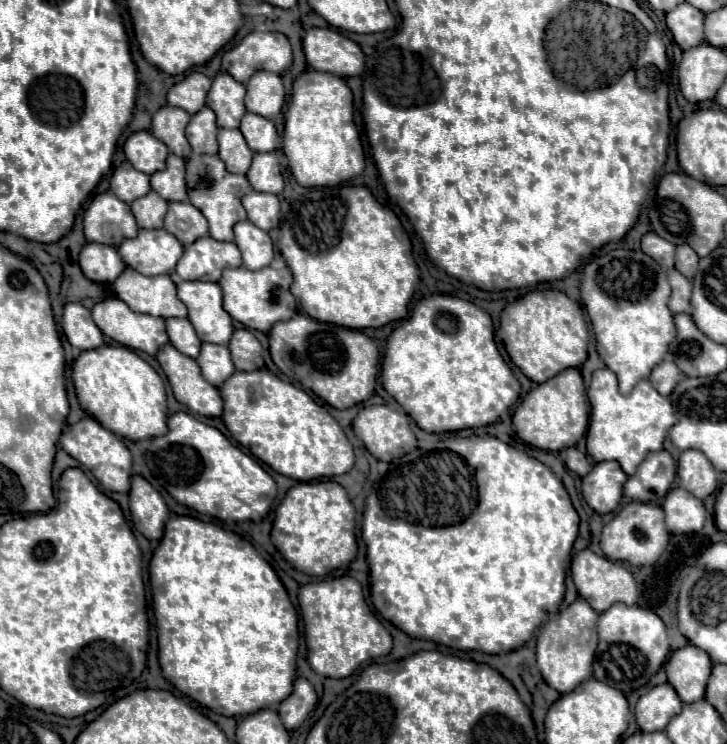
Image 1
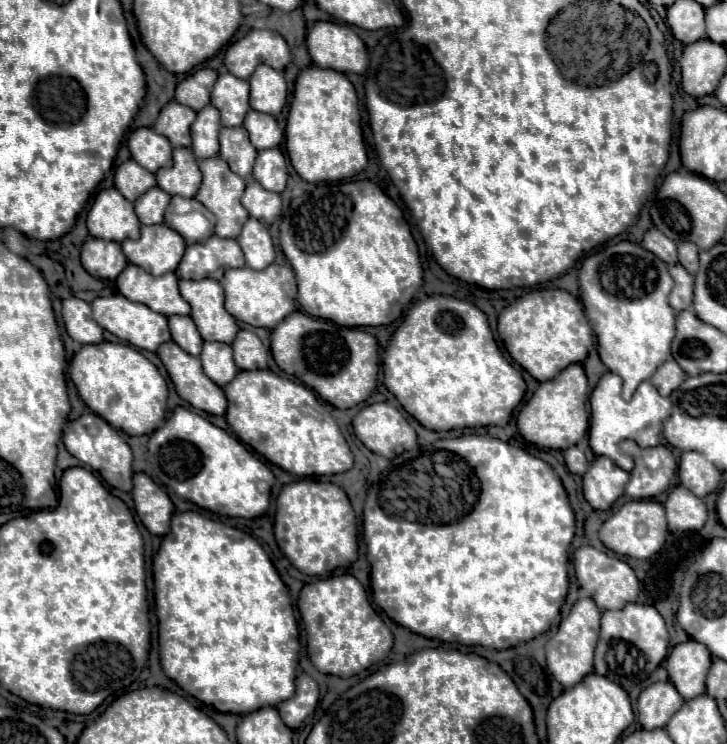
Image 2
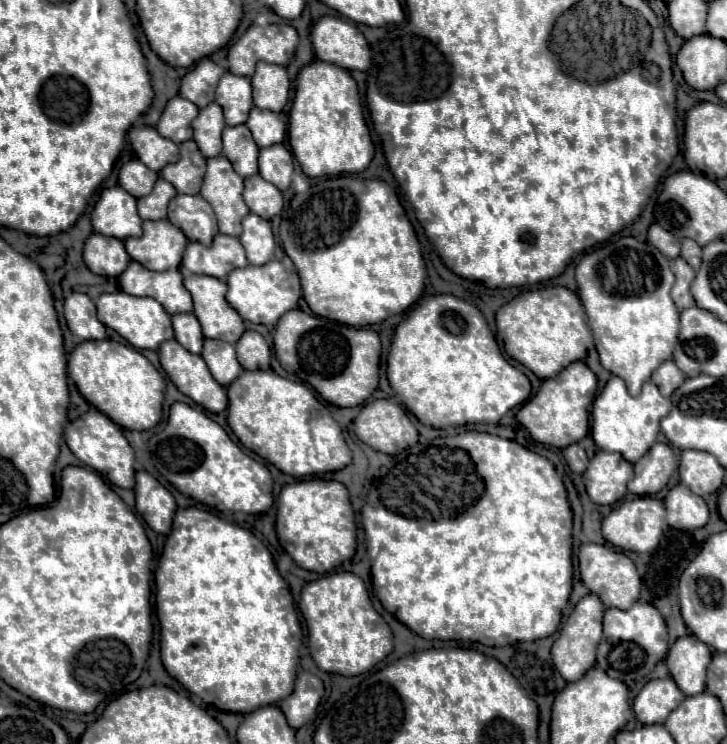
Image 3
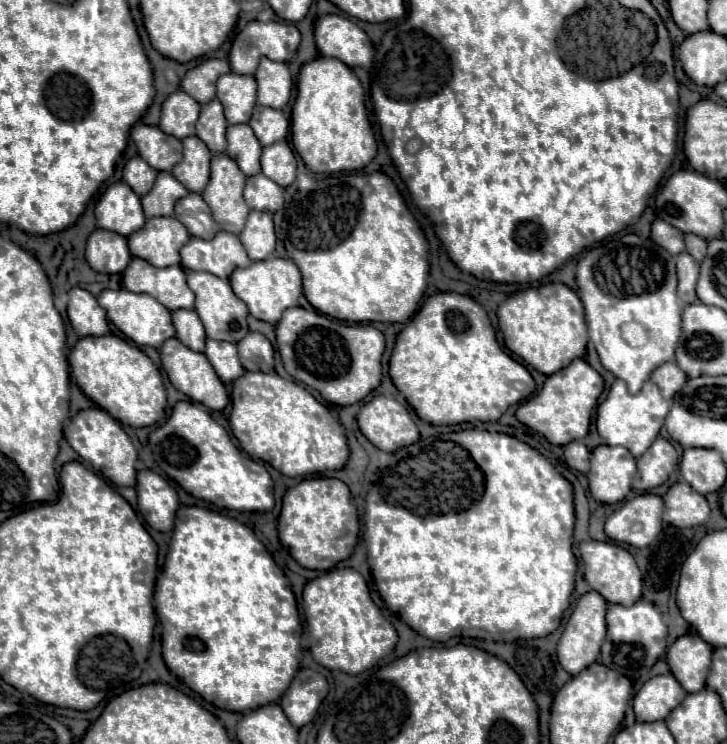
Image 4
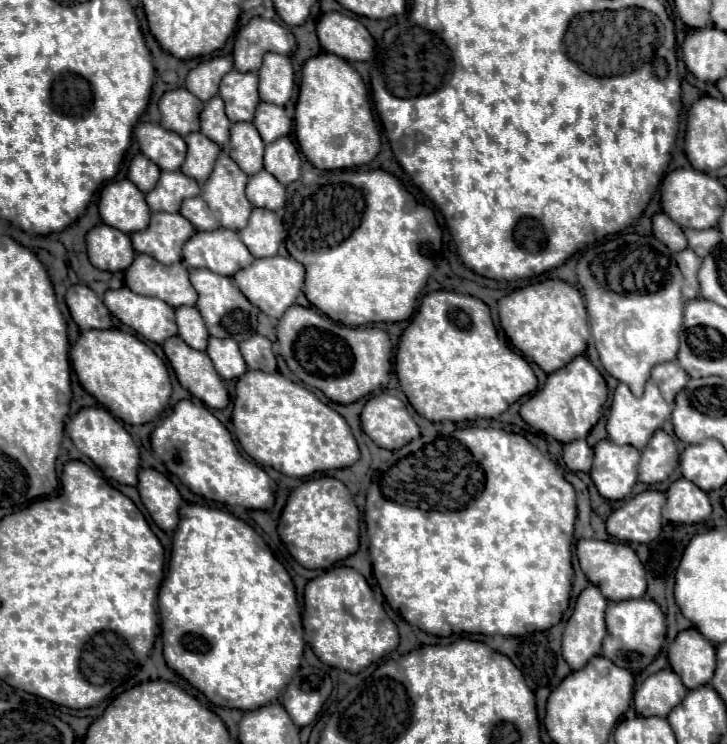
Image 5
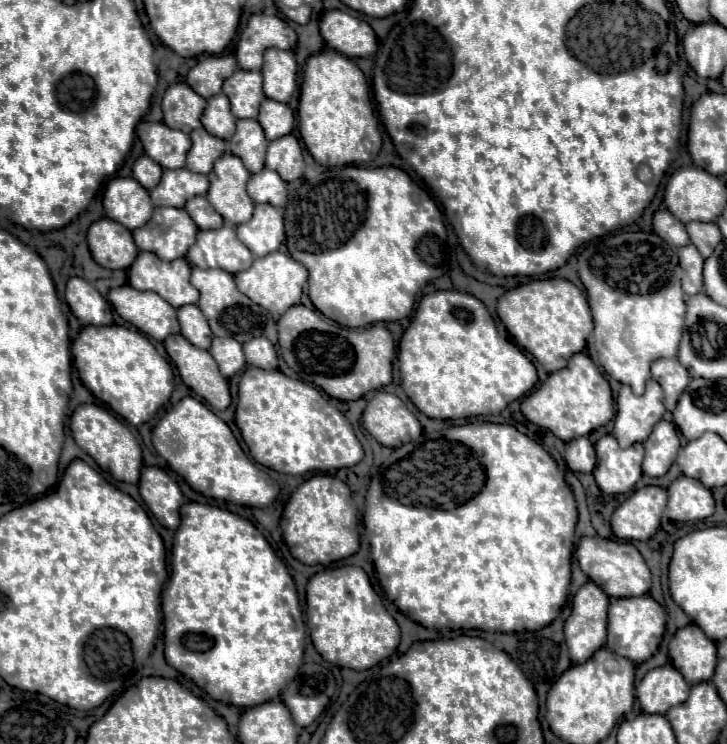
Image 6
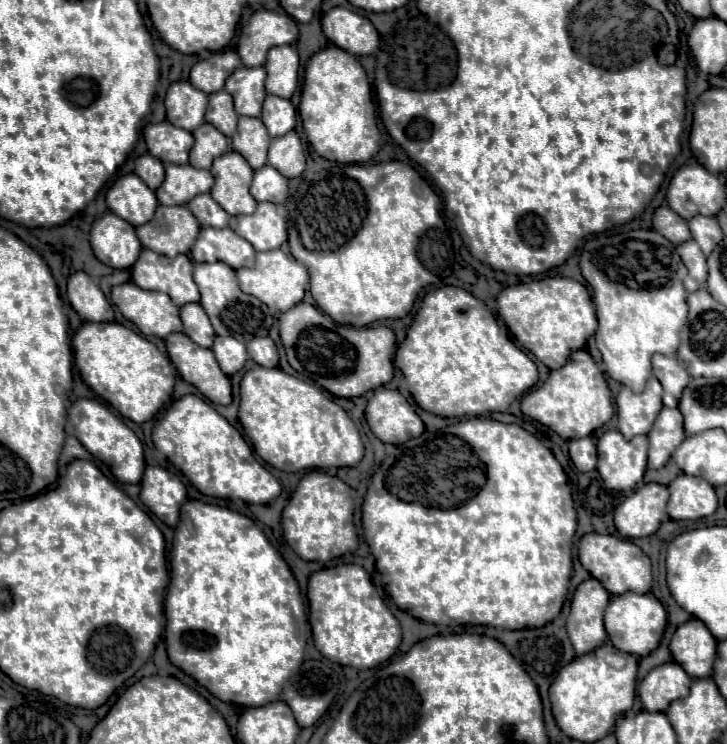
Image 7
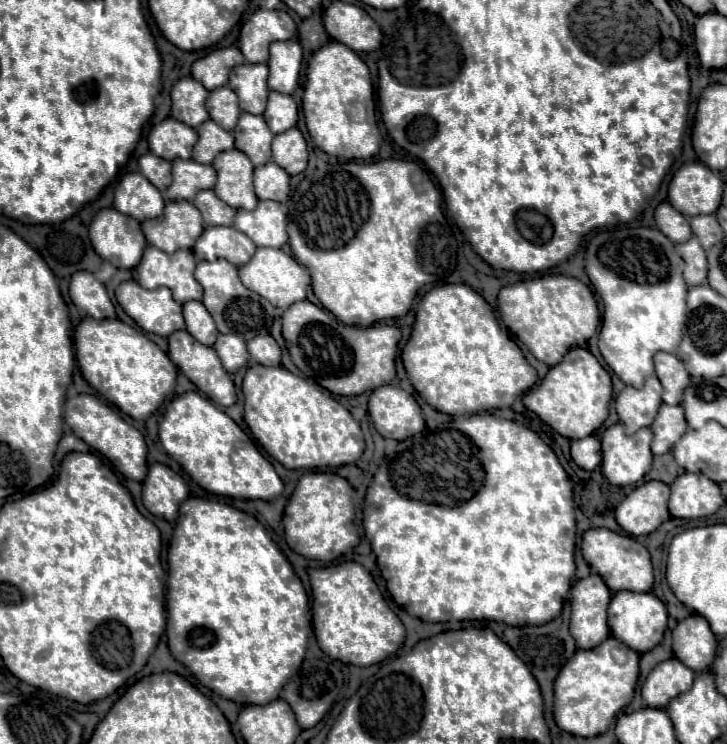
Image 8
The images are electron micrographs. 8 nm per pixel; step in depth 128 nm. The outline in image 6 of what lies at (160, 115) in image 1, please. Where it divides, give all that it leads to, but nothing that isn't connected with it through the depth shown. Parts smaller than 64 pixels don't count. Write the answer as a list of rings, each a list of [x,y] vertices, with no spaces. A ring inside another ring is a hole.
[[[174,84],[166,90],[162,100],[164,110],[164,124],[176,130],[182,130],[184,134],[190,134],[192,130],[200,128],[200,116],[204,112],[206,100],[192,92],[188,84]]]

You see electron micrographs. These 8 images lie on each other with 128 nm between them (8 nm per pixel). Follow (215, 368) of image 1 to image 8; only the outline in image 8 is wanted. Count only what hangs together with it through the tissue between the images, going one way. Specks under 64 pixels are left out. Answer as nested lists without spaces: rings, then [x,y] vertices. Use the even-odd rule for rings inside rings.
[[[220,334],[216,338],[214,350],[220,356],[226,372],[230,372],[230,374],[238,372],[248,362],[246,342],[240,336],[224,336],[224,334]]]

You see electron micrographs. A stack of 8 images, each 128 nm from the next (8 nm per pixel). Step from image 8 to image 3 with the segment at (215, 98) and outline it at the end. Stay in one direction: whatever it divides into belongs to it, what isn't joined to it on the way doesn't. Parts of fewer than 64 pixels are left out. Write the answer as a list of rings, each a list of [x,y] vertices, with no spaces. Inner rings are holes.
[[[212,102],[200,110],[196,120],[192,122],[194,142],[198,144],[204,158],[220,156],[222,154],[222,130],[224,130],[224,116],[222,108]]]

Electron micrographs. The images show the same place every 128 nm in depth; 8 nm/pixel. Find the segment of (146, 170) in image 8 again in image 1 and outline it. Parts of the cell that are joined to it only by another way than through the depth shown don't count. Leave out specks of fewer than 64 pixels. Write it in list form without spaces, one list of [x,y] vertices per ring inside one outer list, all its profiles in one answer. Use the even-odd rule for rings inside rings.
[[[124,162],[118,166],[110,178],[110,192],[130,204],[132,200],[146,196],[150,192],[150,176],[132,168],[132,164]]]

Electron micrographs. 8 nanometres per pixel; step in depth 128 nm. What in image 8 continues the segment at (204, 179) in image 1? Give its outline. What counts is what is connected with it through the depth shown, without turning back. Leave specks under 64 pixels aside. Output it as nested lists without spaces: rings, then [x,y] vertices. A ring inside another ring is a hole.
[[[236,148],[220,152],[212,162],[212,168],[218,174],[214,192],[220,200],[224,200],[234,210],[256,208],[258,200],[256,194],[252,192],[254,166],[248,160],[248,156],[244,156],[244,152]]]

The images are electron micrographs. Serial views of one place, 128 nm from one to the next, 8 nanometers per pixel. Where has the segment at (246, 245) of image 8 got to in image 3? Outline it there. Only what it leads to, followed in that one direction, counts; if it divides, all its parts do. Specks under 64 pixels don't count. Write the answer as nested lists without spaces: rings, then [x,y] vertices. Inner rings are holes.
[[[216,234],[212,246],[190,242],[182,258],[182,268],[186,268],[188,272],[214,276],[218,280],[226,280],[232,268],[244,268],[246,264],[248,260],[240,240],[226,234]]]

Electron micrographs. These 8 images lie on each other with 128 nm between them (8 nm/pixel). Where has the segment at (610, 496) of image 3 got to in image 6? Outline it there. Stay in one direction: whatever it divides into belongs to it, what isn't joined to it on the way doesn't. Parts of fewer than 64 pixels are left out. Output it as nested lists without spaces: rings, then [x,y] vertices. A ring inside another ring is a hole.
[[[606,434],[602,436],[598,442],[596,442],[596,470],[594,470],[594,478],[596,478],[596,484],[598,488],[604,492],[604,494],[628,494],[632,492],[634,484],[640,480],[642,476],[642,460],[644,460],[644,446],[638,442],[638,444],[632,444],[630,448],[620,448],[616,438]]]

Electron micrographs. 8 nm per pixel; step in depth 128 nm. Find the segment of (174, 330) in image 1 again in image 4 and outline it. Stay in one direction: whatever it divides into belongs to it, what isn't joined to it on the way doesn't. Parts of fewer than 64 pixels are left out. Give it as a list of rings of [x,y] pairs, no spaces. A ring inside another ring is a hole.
[[[176,310],[172,312],[172,320],[174,320],[174,328],[176,328],[176,338],[188,346],[190,350],[196,352],[204,352],[204,326],[200,322],[200,318],[196,316],[194,310]]]

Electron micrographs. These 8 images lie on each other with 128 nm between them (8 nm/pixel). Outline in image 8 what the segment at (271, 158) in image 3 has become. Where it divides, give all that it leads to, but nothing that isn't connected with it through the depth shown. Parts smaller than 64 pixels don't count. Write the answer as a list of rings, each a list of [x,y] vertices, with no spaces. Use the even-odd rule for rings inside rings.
[[[290,128],[272,140],[272,162],[284,168],[290,176],[306,170],[308,150],[306,140],[298,128]]]

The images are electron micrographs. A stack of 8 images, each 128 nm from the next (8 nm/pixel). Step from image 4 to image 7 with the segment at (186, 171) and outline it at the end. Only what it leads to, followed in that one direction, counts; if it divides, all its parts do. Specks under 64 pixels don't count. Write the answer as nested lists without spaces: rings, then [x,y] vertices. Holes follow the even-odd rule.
[[[208,122],[196,128],[192,136],[194,136],[194,146],[190,150],[190,164],[194,168],[208,170],[212,166],[212,160],[216,156],[222,156],[230,148],[228,138]]]

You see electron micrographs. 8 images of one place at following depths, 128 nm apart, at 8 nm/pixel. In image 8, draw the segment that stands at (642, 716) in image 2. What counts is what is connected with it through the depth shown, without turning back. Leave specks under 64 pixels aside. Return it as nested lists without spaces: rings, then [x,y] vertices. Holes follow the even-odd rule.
[[[670,658],[660,662],[642,684],[642,698],[650,708],[666,708],[672,698],[688,692],[692,688],[694,672],[680,664],[680,660]]]

